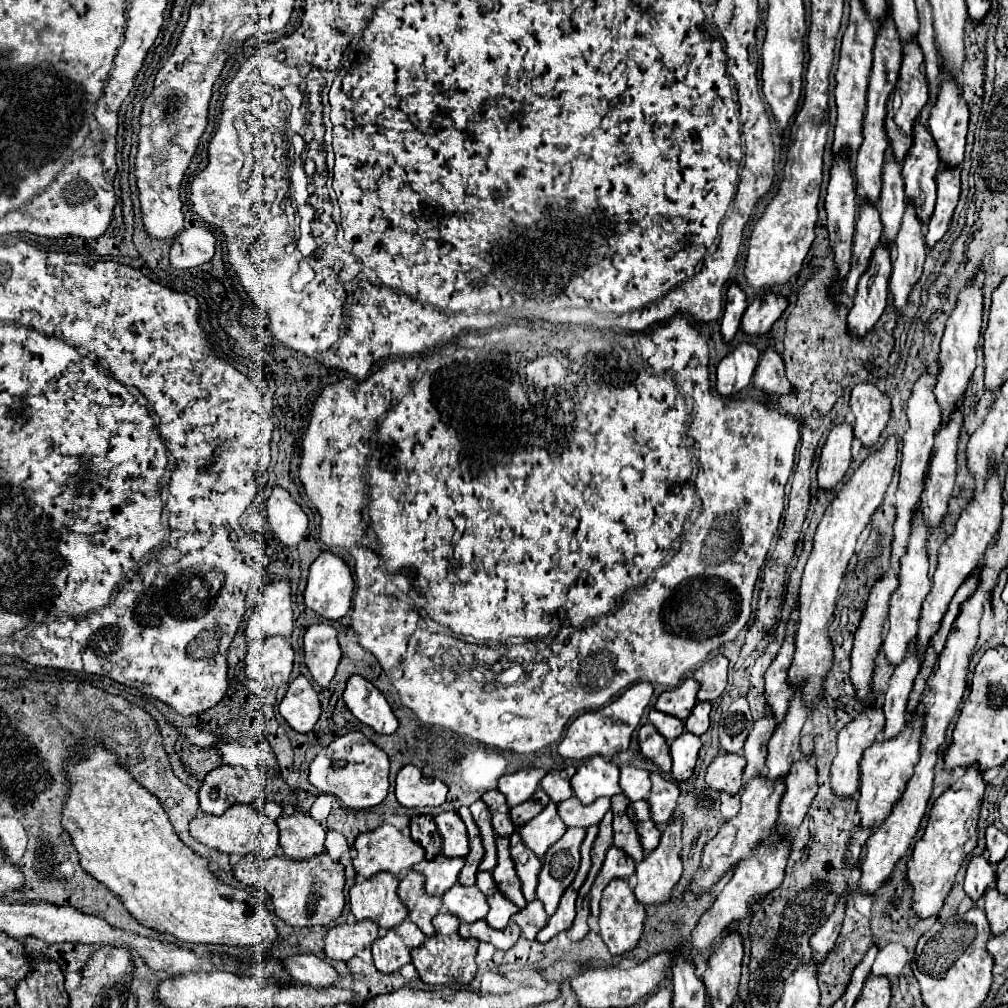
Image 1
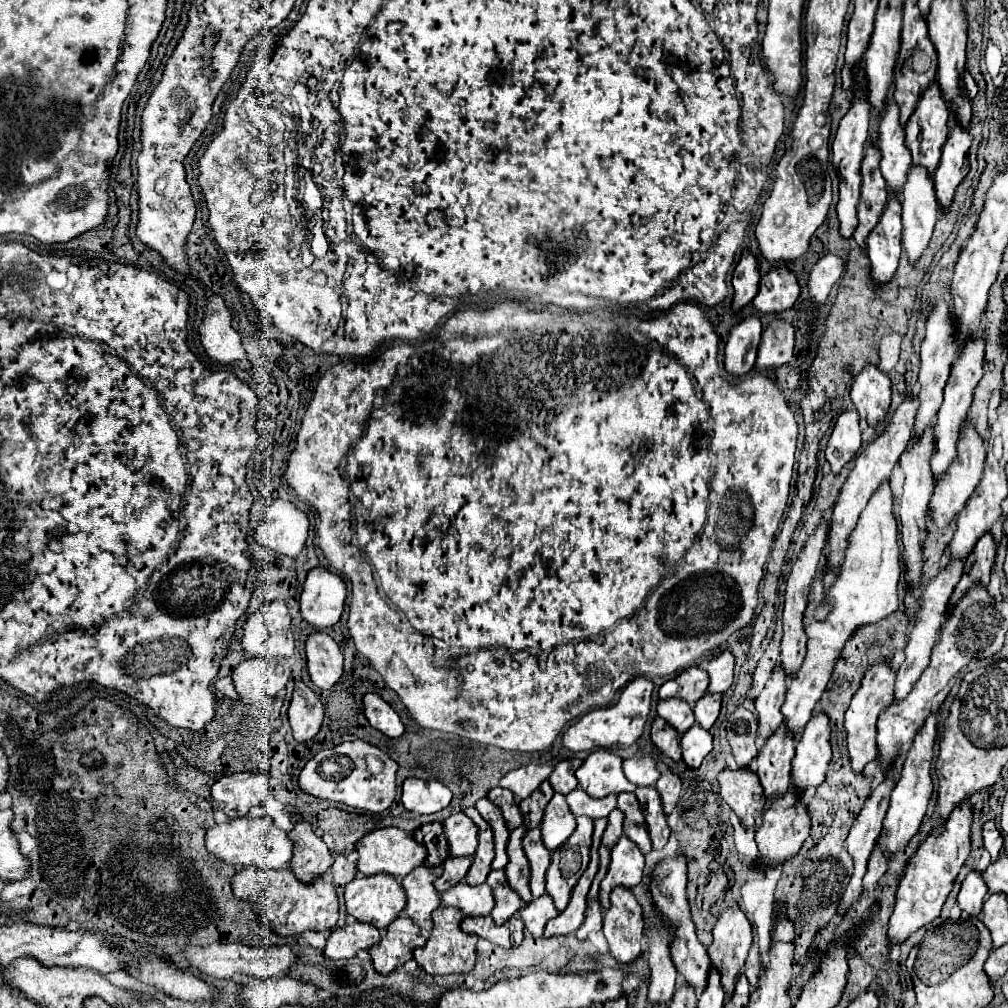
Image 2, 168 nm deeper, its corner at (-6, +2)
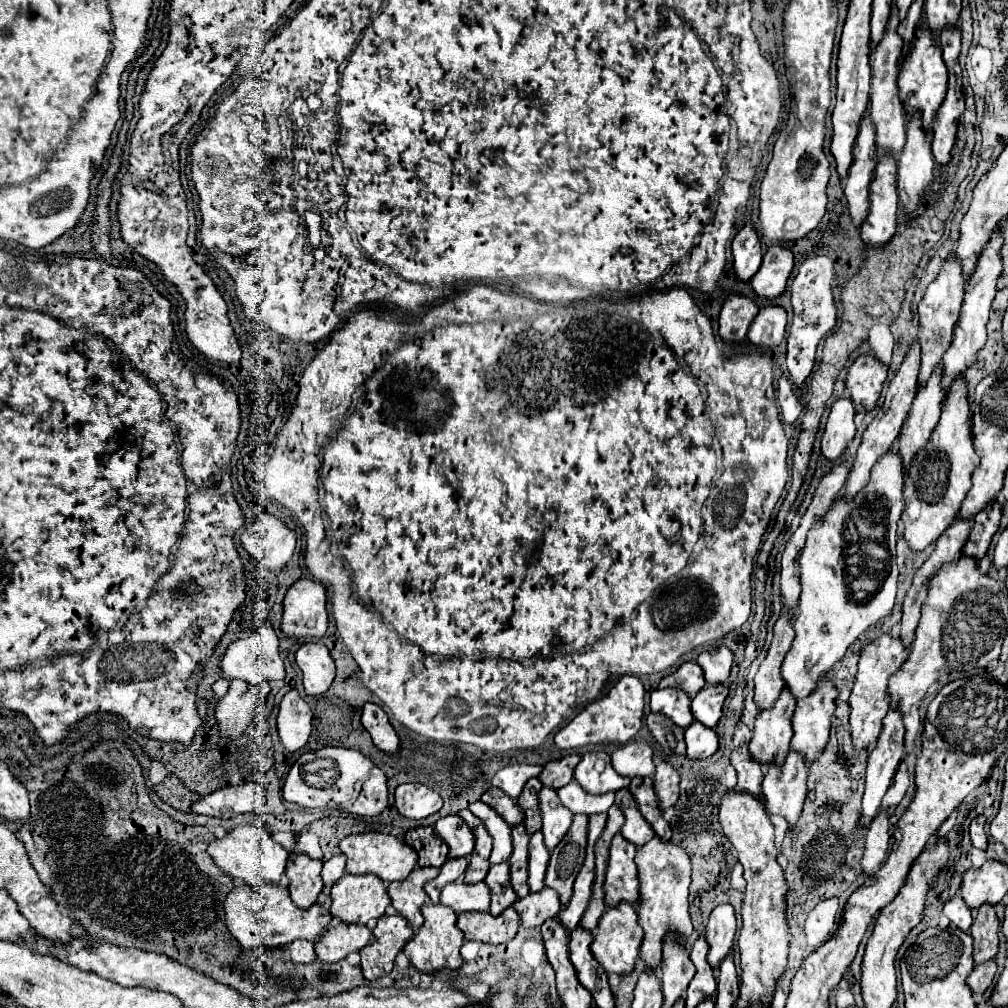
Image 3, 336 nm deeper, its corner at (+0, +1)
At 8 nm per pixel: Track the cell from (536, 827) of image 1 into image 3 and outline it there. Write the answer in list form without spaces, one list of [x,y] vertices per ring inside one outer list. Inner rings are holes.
[[[542,788],[540,790],[540,810],[542,810],[542,834],[548,850],[552,850],[568,832],[572,824],[572,812],[560,802],[558,792],[554,788]]]

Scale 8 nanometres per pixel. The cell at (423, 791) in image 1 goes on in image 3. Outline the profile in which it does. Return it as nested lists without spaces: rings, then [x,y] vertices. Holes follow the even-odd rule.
[[[400,784],[396,788],[396,810],[412,820],[422,820],[442,808],[442,798],[424,784]]]

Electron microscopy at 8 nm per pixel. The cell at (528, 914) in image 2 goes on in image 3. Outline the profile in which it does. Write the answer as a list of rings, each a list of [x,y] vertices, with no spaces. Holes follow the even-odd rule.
[[[544,888],[540,892],[528,894],[526,898],[518,898],[512,906],[520,914],[524,928],[538,928],[544,924],[544,920],[560,912],[558,894],[552,888]]]

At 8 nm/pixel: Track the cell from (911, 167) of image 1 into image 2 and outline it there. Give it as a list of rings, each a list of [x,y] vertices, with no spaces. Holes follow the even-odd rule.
[[[934,81],[934,85],[926,89],[926,93],[922,93],[922,101],[918,103],[918,109],[912,113],[912,117],[906,123],[906,147],[912,153],[912,165],[924,167],[928,175],[932,175],[940,163],[942,147],[948,139],[948,121],[950,121],[948,105],[946,101],[942,101],[942,95],[938,93],[938,83]]]

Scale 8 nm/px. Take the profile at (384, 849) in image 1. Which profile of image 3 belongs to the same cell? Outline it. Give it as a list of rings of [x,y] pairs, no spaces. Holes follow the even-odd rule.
[[[364,832],[364,834],[346,836],[340,842],[340,850],[348,858],[348,864],[346,864],[348,874],[376,874],[378,878],[382,878],[384,884],[408,878],[408,874],[414,870],[418,860],[416,852],[404,840],[398,840],[390,834],[380,834],[380,832]]]

